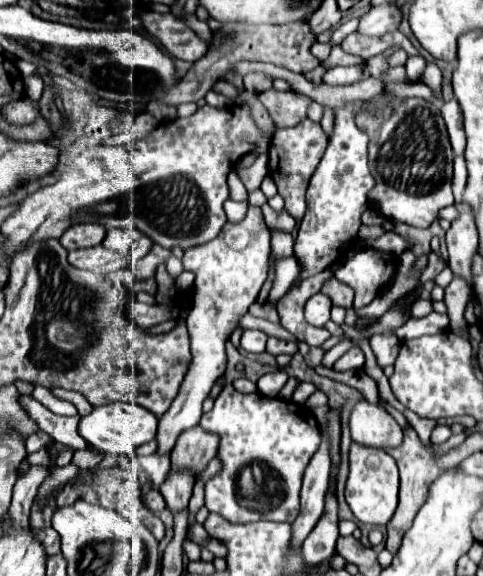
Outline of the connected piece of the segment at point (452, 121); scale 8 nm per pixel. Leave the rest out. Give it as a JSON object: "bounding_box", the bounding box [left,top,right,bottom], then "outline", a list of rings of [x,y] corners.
{"bounding_box":[441,99,465,155],"outline":[[[457,99],[447,101],[447,103],[441,107],[441,113],[443,113],[443,119],[445,119],[445,123],[447,123],[447,131],[449,131],[449,139],[451,139],[451,145],[453,145],[455,155],[463,155],[463,151],[465,151],[463,113],[461,113],[461,107],[459,107]]]}

